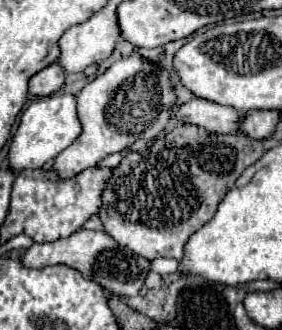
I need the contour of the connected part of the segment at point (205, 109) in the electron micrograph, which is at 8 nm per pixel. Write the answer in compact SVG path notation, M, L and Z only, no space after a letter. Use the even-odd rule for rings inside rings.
M198 97L180 105L176 111L176 119L180 119L182 123L192 123L212 133L238 131L238 117L242 117L242 113L236 111L234 107L224 107L214 101L206 101Z

